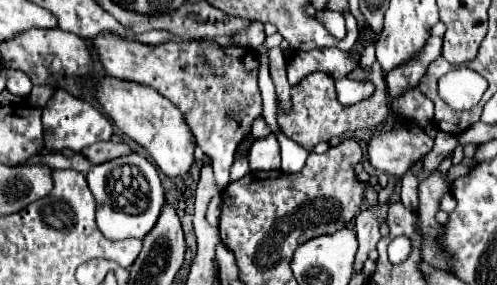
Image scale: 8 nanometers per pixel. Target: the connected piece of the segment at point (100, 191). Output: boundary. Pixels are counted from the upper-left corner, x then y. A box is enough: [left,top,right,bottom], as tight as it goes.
[87,152,165,240]

